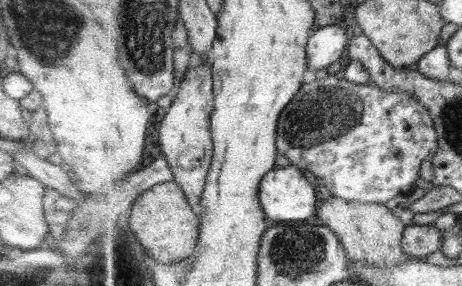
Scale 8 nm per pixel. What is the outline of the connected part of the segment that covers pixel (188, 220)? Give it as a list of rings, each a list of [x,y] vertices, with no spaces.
[[[172,181],[152,186],[138,197],[132,211],[128,225],[156,262],[172,266],[172,263],[180,263],[196,255],[194,245],[199,241],[201,220],[192,211],[181,185]]]

